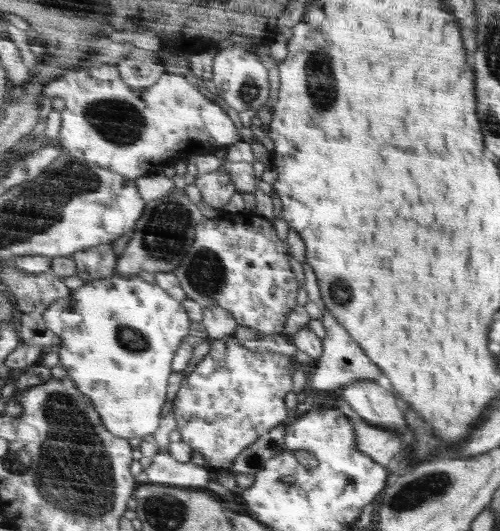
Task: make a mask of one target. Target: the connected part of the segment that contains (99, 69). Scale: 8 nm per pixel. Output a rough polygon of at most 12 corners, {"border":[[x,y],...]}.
{"border":[[69,71],[59,143],[129,179],[241,139],[217,100],[165,73]]}

